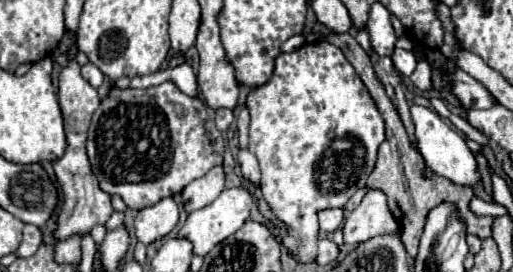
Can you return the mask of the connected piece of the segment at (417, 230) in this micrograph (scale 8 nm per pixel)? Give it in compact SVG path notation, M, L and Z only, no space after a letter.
M311 32L305 36L307 42L315 42L315 40L325 40L329 44L335 44L343 50L343 54L347 56L347 60L351 62L351 66L355 68L355 72L359 74L359 78L363 80L363 84L369 88L371 96L375 98L383 118L385 118L385 124L387 124L387 138L385 142L379 146L379 158L377 158L377 164L375 164L375 170L371 172L369 180L367 180L367 188L379 188L385 196L387 196L387 202L389 202L389 208L391 208L391 214L395 216L395 220L401 224L403 228L403 244L407 248L407 254L409 256L417 256L417 246L419 246L419 238L423 234L423 226L425 226L425 216L427 212L443 202L443 200L451 200L457 204L459 208L459 214L463 218L463 222L467 224L467 232L469 234L475 234L479 236L481 240L485 238L491 238L491 224L493 224L493 216L477 216L471 208L469 208L469 202L471 198L475 196L473 194L473 188L459 188L459 184L451 184L451 180L443 180L443 176L435 176L435 172L427 178L425 172L427 172L427 166L423 164L423 156L419 156L419 150L411 144L411 138L407 136L407 130L403 128L403 122L399 120L399 114L397 110L393 108L389 96L385 94L381 82L377 80L375 72L373 72L373 66L371 66L371 60L367 56L367 52L357 44L357 40L351 36L351 34L335 34L331 32L329 36L321 34L321 32Z

